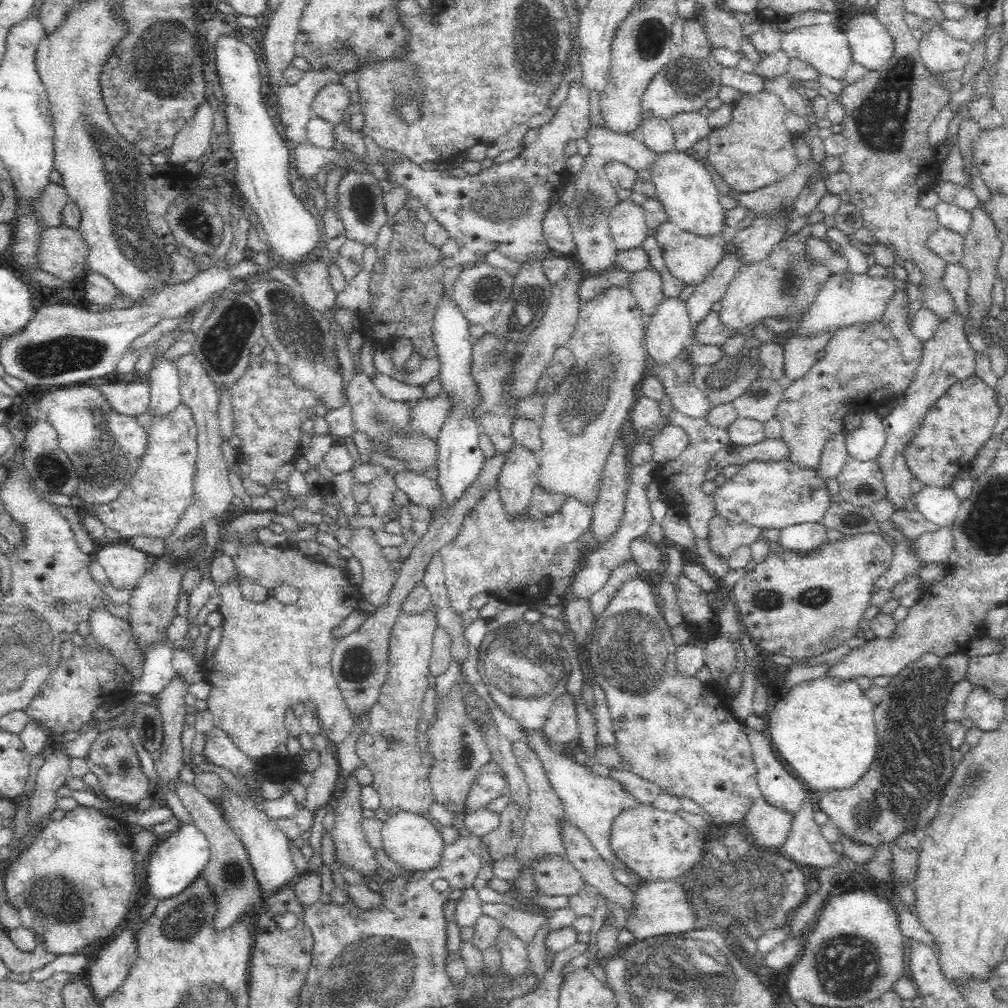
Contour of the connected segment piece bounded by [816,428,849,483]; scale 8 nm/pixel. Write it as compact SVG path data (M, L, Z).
M842 428L838 432L832 433L832 436L824 445L820 462L816 467L816 473L819 474L819 477L830 483L833 483L834 478L849 457L848 447L846 446L847 431L846 428Z

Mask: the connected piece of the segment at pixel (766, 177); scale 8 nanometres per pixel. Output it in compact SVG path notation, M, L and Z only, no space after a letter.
M766 90L754 95L742 94L733 107L730 123L714 129L708 136L708 162L729 188L735 192L752 192L794 171L799 162L795 156L796 138L784 124L788 111L780 98Z

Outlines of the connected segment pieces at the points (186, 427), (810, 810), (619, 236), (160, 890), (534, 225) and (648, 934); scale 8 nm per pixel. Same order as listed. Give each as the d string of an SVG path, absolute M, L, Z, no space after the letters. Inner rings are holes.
M180 403L162 420L151 420L147 414L137 418L148 432L146 454L140 468L116 501L94 505L100 522L119 532L121 537L138 535L165 537L177 525L179 516L193 497L193 476L197 459L197 424L190 407Z
M808 795L803 798L800 808L795 812L792 830L787 842L779 848L786 858L795 863L806 864L818 869L840 864L843 854L838 854L820 833L820 826L814 821L814 806Z
M630 199L622 200L610 214L609 230L615 252L642 247L649 230L645 210Z
M196 825L182 826L175 833L164 837L164 840L152 853L152 858L148 862L147 876L145 879L144 900L149 897L167 899L192 886L205 871L206 864L210 860L210 844L204 831Z
M570 85L569 93L564 102L558 106L552 120L538 129L538 138L530 146L523 148L519 156L503 164L493 163L491 168L482 168L477 175L466 175L465 178L450 177L447 172L440 170L424 170L410 160L400 165L382 165L388 170L390 182L393 185L404 185L412 193L412 197L420 200L424 207L430 210L434 220L438 220L449 233L449 240L440 248L442 265L470 266L471 263L482 261L488 252L496 250L502 256L508 257L517 265L527 262L531 257L541 256L550 250L548 241L544 238L544 218L550 206L550 196L561 191L568 180L565 145L572 140L585 138L590 122L589 114L590 92L585 86Z
M656 880L647 882L645 886L634 889L633 899L630 908L625 911L626 926L632 934L633 943L640 943L641 940L654 939L662 935L679 935L681 932L688 932L694 929L694 915L691 911L687 897L681 886L676 881Z

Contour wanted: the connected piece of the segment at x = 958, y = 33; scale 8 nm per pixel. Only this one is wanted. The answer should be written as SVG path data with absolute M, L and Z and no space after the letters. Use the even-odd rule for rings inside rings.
M986 6L980 8L972 7L960 19L945 19L944 22L938 22L942 25L954 38L964 40L972 44L978 40L987 29L988 11Z

